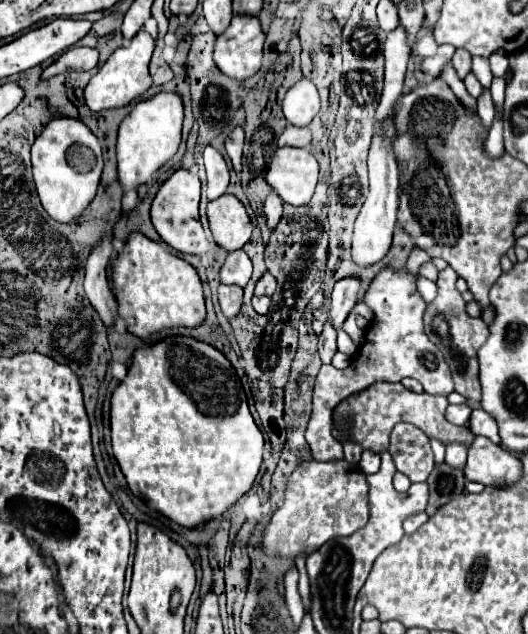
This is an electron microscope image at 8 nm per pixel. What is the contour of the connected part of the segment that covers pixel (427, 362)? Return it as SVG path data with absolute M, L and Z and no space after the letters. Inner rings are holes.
M384 267L364 291L364 303L374 311L374 319L366 327L364 343L358 347L358 353L346 369L336 369L332 365L322 365L316 387L314 387L314 411L306 429L306 441L312 449L316 461L344 459L340 443L332 435L332 411L336 403L348 395L366 389L378 381L400 381L404 377L418 379L426 393L430 395L448 395L454 391L450 369L440 355L440 349L424 333L424 311L426 301L420 297L416 287L418 275L408 271L398 271L394 267Z

